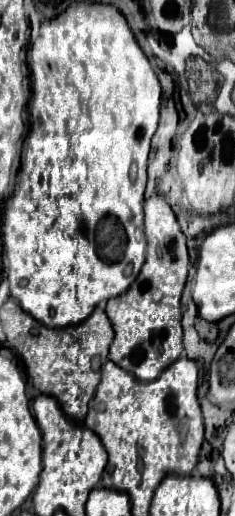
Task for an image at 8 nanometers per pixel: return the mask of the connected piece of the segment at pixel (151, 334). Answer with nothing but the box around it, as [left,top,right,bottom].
[106,195,188,381]

